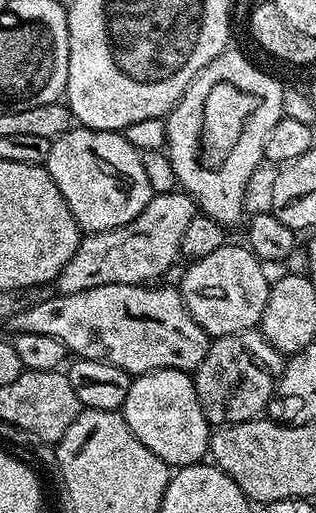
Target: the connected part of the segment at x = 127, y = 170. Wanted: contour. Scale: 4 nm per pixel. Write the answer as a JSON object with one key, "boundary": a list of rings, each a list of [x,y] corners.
{"boundary":[[[75,125],[61,137],[51,140],[45,169],[51,175],[51,182],[59,190],[59,195],[65,197],[67,210],[73,213],[80,232],[112,231],[133,222],[151,201],[151,175],[143,159],[144,156],[133,145],[129,145],[126,134],[118,131],[94,131]]]}

